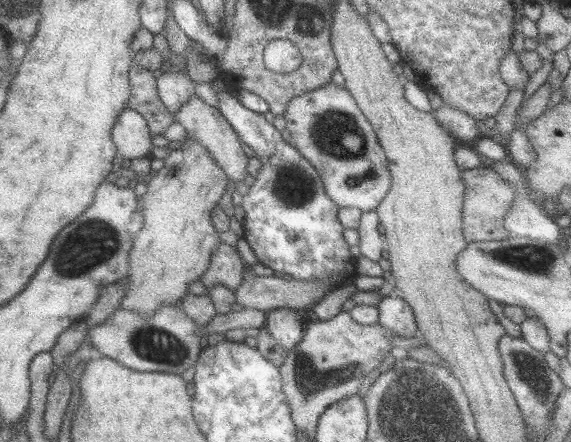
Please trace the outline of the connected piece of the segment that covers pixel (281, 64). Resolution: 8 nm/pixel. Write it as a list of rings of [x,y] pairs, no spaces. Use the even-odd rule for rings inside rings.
[[[271,41],[263,50],[262,60],[269,71],[287,74],[298,67],[302,57],[291,41]]]

